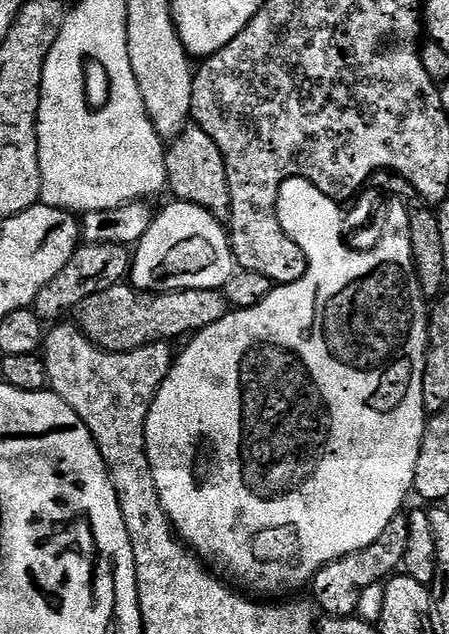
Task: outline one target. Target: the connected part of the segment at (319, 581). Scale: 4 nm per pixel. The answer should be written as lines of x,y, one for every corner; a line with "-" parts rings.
397,514
374,544
325,565
316,574
311,582
311,590
313,589
318,601
316,604
319,607
321,605
322,609
325,610
322,612
328,616
338,617
350,617
356,614
362,591
369,588
375,581
379,583
386,580
402,566
405,547
407,547
407,537
409,537
408,521
406,514

